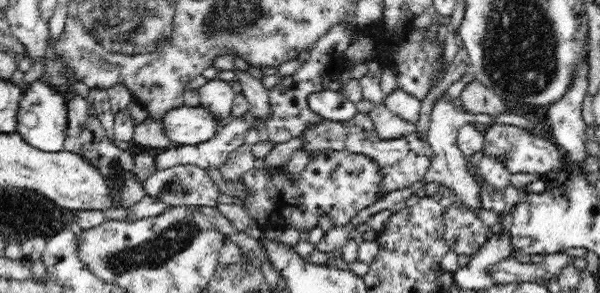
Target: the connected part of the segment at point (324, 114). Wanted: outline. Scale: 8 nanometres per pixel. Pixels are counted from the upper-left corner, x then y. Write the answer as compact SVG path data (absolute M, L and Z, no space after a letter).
M322 90L309 93L308 107L321 119L345 122L357 112L355 104L336 90Z

